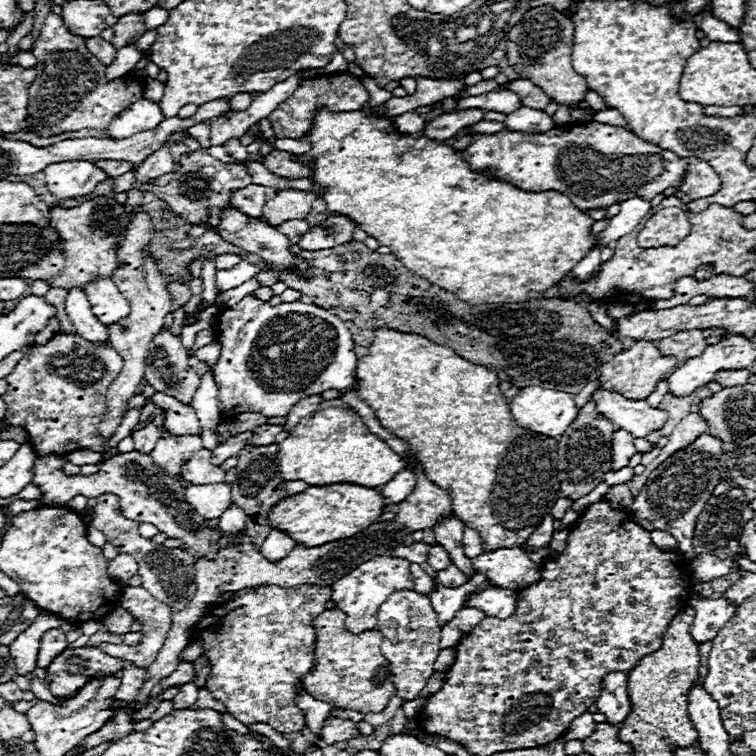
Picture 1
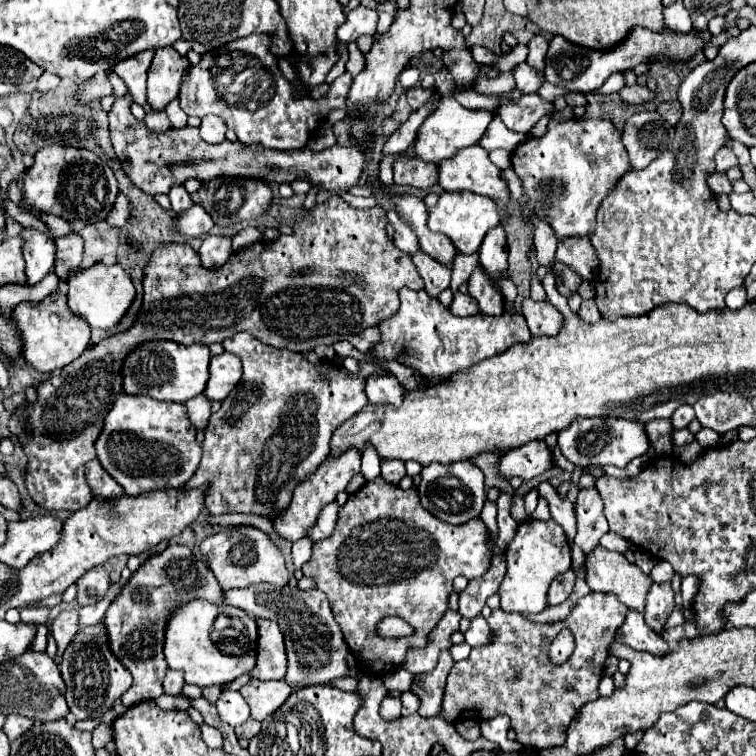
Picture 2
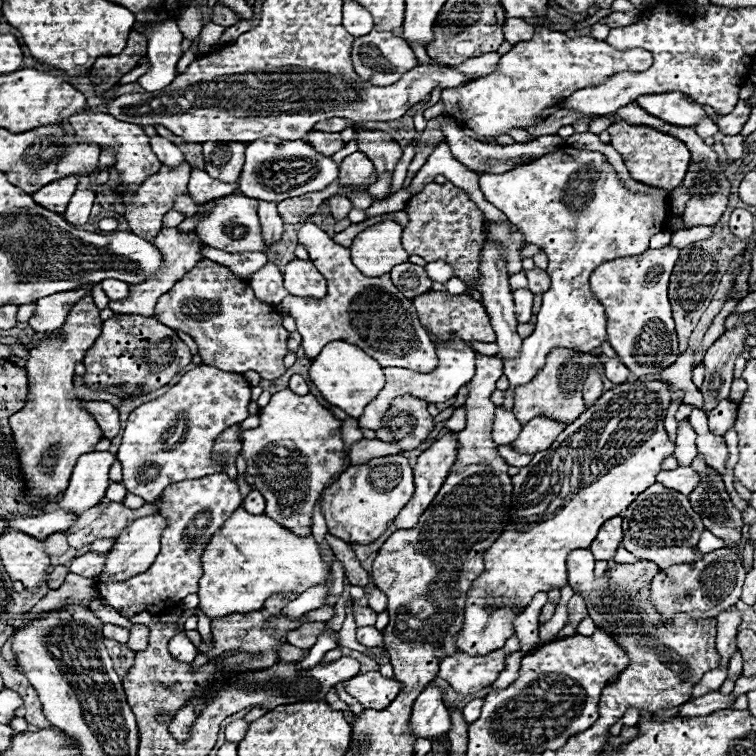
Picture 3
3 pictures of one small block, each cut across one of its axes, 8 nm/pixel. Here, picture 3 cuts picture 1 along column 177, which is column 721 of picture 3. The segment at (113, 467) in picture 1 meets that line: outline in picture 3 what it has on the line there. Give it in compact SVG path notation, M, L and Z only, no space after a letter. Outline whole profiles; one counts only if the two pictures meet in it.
M698 454L690 464L698 474L706 474L698 486L688 494L692 508L702 516L706 530L722 538L726 544L742 540L742 514L730 502L730 496L724 488L722 476L712 472L704 462L704 456Z

